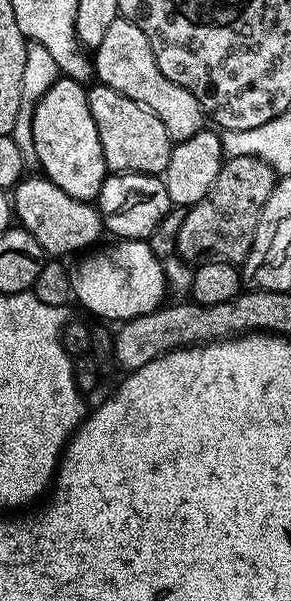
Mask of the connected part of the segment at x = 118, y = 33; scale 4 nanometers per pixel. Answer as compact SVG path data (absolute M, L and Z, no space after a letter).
M119 18L116 22L112 22L112 27L106 32L100 46L93 49L92 63L97 83L106 84L112 90L132 98L138 104L143 104L148 110L152 110L156 114L156 118L160 118L160 122L164 122L171 141L187 140L192 138L192 134L203 131L204 113L200 102L196 102L196 98L191 92L184 90L184 86L164 78L164 74L160 74L160 66L156 66L156 58L152 54L152 46L148 46L148 38L144 38L144 30L140 30L140 26L136 26L131 20Z

